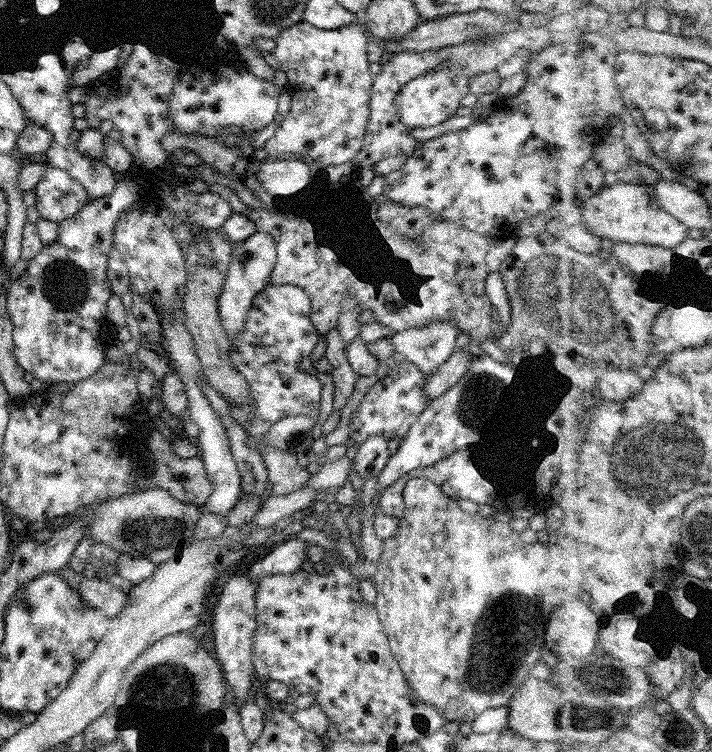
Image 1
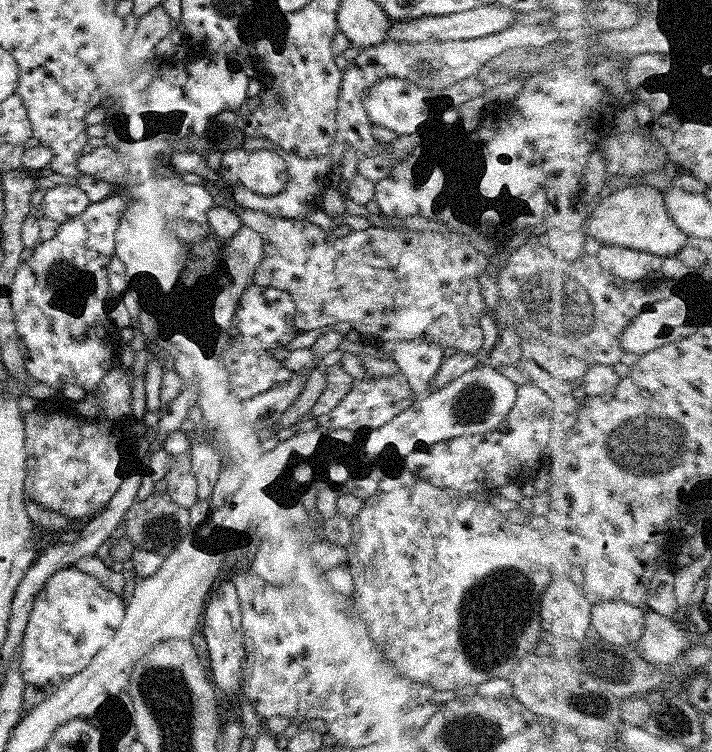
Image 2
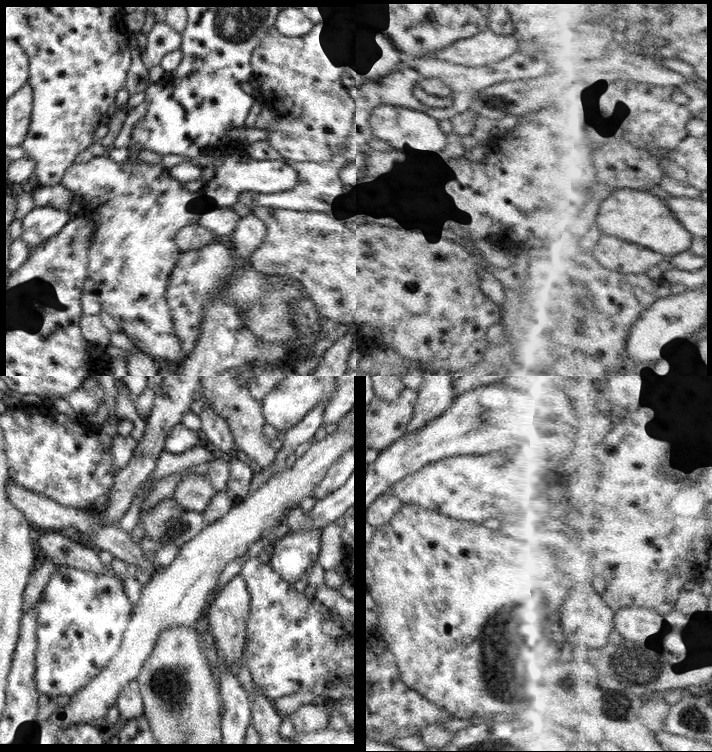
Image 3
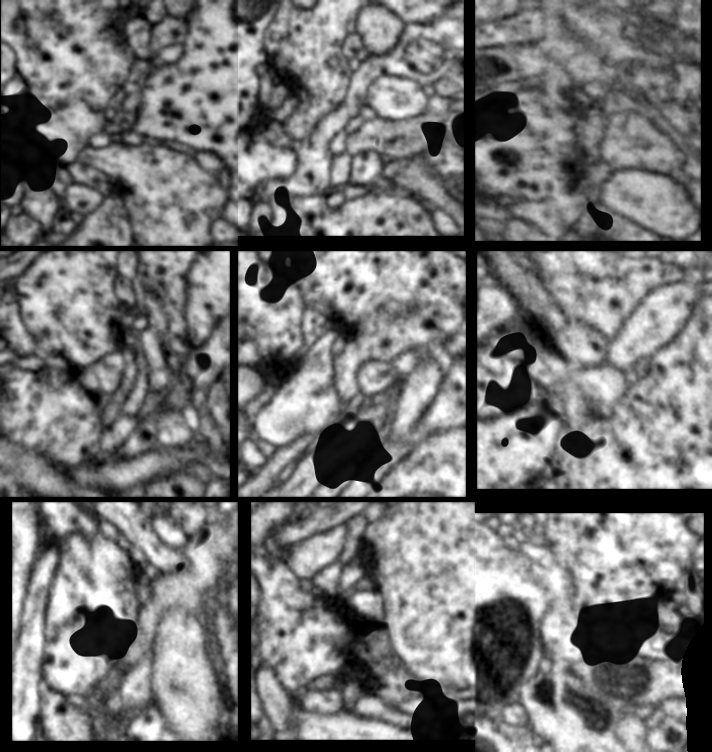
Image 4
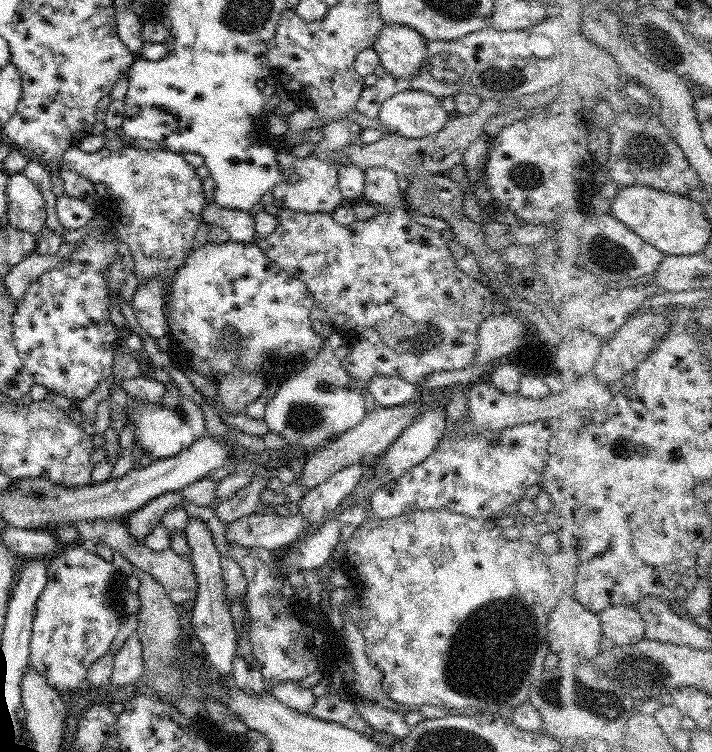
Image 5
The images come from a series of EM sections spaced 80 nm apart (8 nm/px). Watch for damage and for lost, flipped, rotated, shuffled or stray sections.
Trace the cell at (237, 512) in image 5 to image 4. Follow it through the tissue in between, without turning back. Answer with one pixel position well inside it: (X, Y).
(261, 480)

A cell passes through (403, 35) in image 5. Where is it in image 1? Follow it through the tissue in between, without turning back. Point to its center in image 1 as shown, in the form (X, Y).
(387, 19)

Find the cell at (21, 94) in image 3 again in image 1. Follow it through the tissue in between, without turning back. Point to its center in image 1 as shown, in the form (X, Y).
(0, 107)

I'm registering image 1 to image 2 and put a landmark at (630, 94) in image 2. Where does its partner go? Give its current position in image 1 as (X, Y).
(615, 94)

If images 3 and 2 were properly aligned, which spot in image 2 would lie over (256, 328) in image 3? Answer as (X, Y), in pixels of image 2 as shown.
(245, 331)

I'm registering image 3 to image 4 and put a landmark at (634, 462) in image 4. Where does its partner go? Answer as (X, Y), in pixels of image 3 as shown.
(658, 462)

